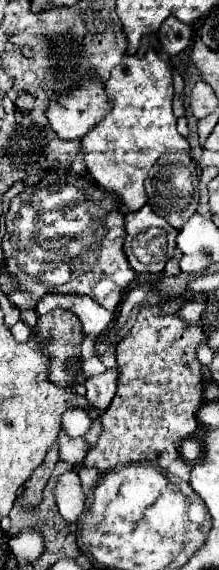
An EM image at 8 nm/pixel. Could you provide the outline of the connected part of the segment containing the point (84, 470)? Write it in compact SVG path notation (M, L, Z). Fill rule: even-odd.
M82 466L82 468L78 470L78 474L80 474L80 480L82 480L82 488L84 488L84 492L88 494L88 492L94 488L94 484L96 484L96 478L98 478L98 468L88 468L88 466Z

